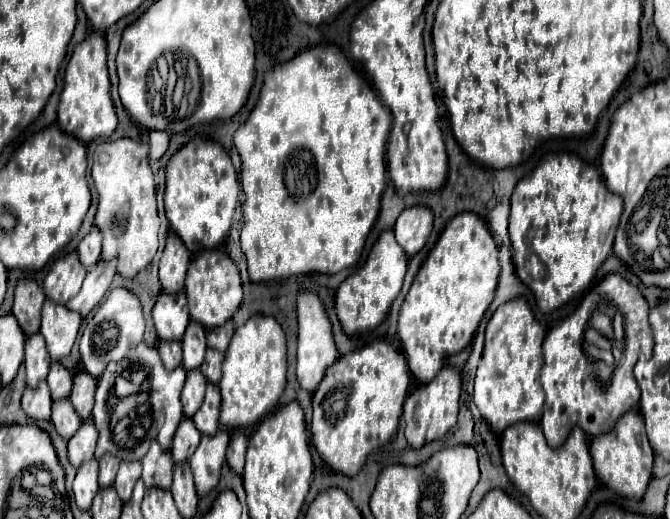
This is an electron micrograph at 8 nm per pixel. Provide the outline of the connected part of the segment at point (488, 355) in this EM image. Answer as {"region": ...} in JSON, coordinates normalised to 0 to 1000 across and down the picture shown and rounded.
{"region":[[[767,576],[740,595],[725,630],[725,665],[710,715],[707,776],[737,834],[773,811],[806,811],[812,780],[812,750],[803,734],[809,707],[812,630],[797,615],[785,576]]]}

